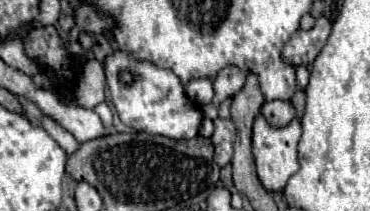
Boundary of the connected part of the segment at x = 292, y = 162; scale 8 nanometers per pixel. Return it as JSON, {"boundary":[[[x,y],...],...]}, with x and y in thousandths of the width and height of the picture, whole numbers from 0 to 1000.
{"boundary":[[[700,536],[684,583],[684,735],[695,773],[695,829],[722,905],[754,905],[770,886],[781,839],[803,810],[803,678],[814,659],[814,573],[797,555],[770,602],[738,602]]]}

